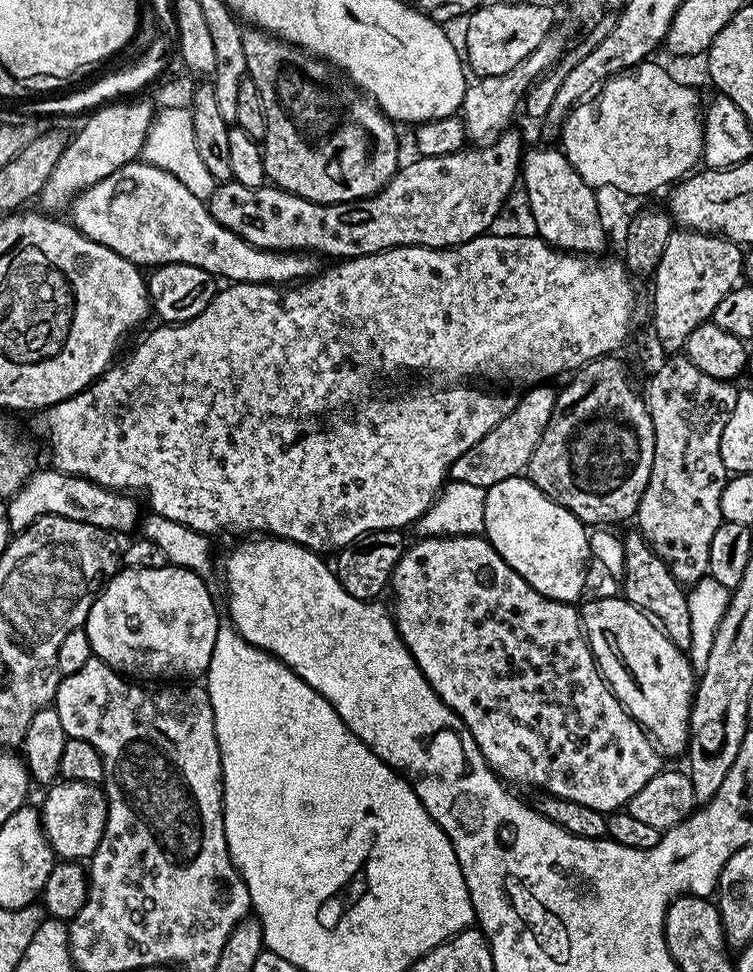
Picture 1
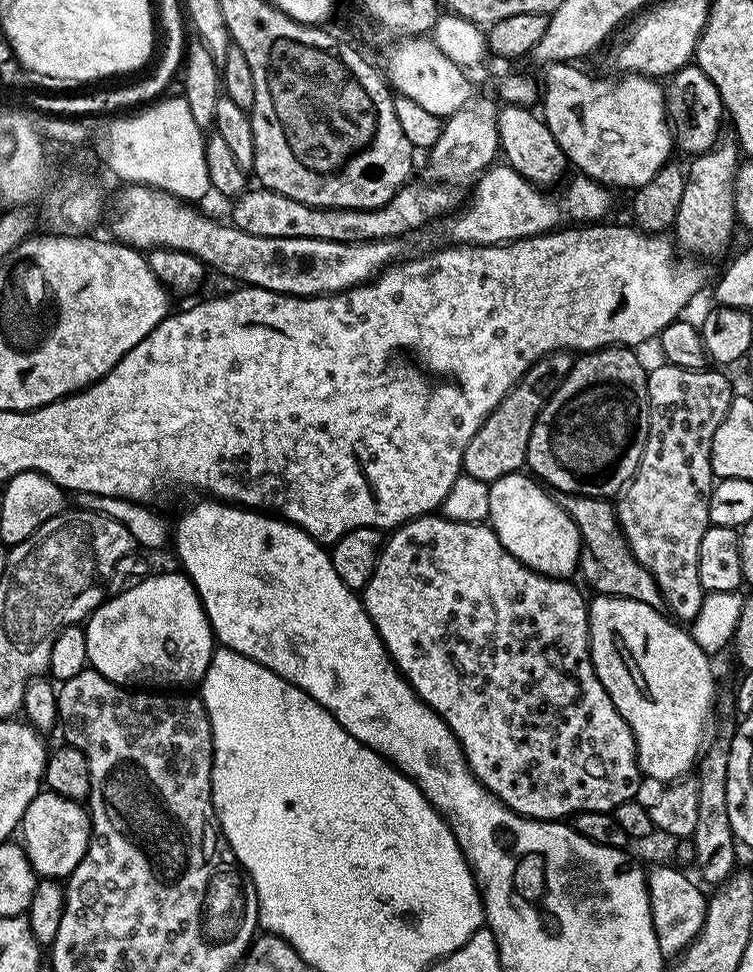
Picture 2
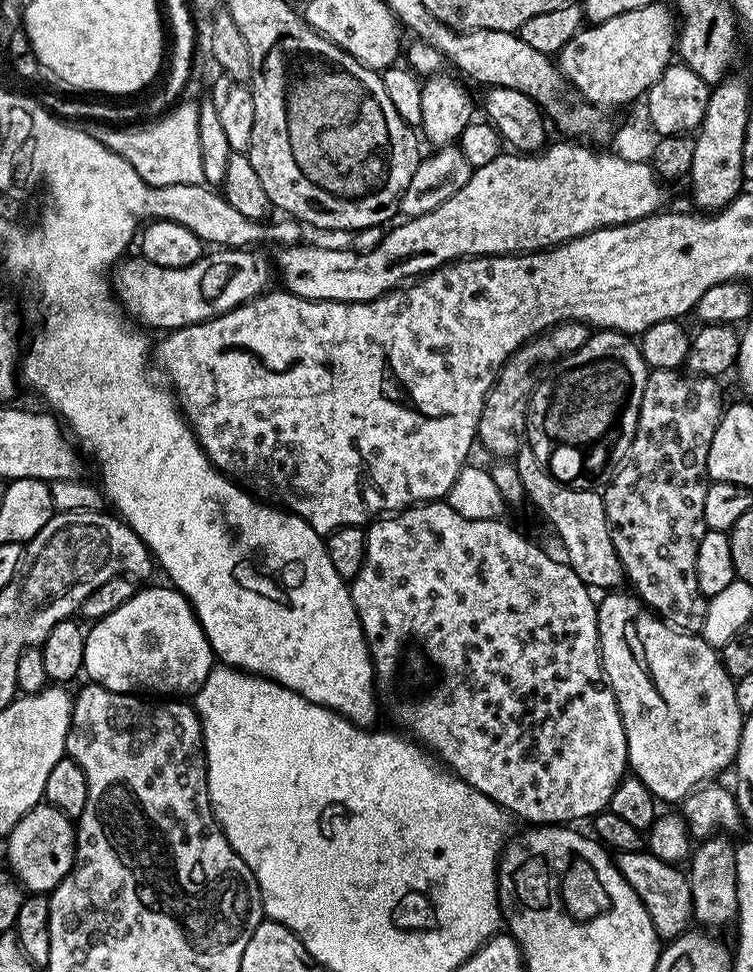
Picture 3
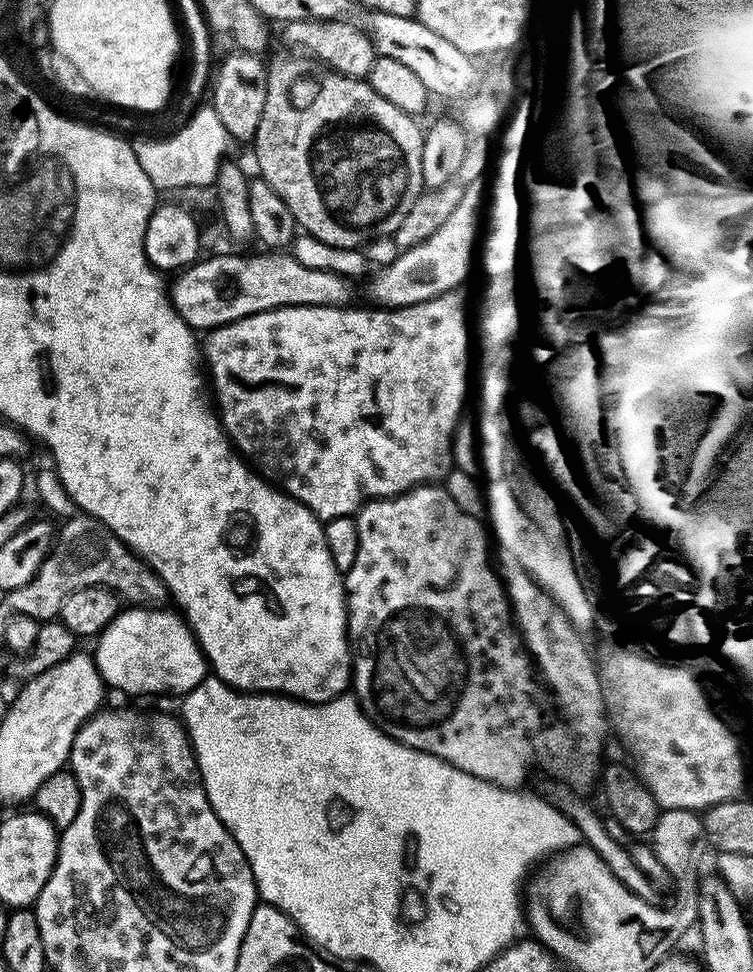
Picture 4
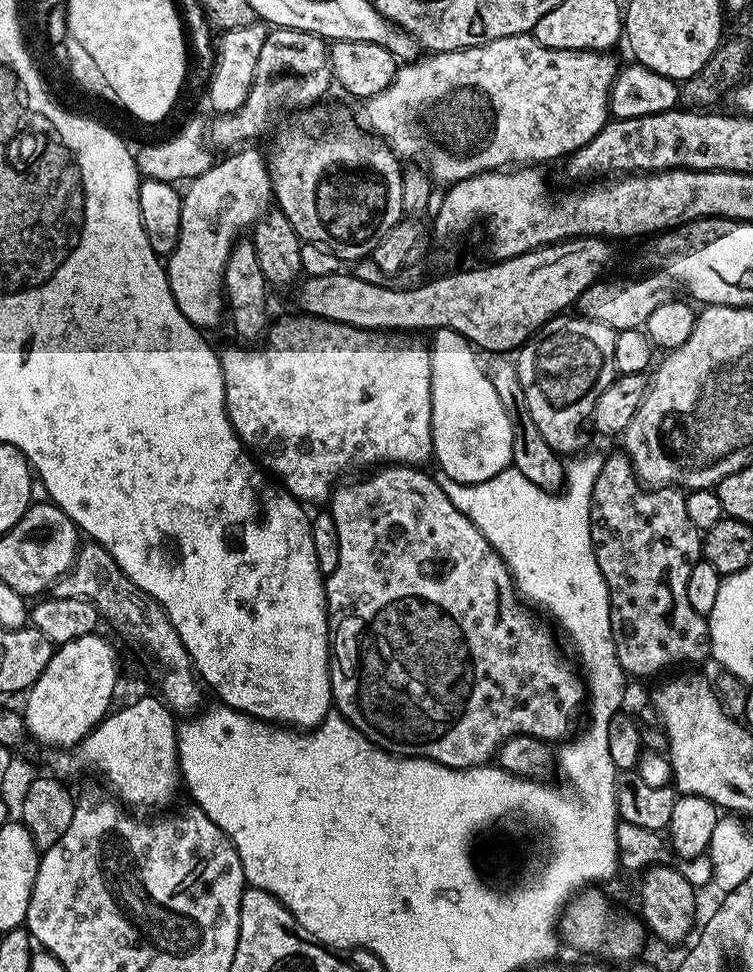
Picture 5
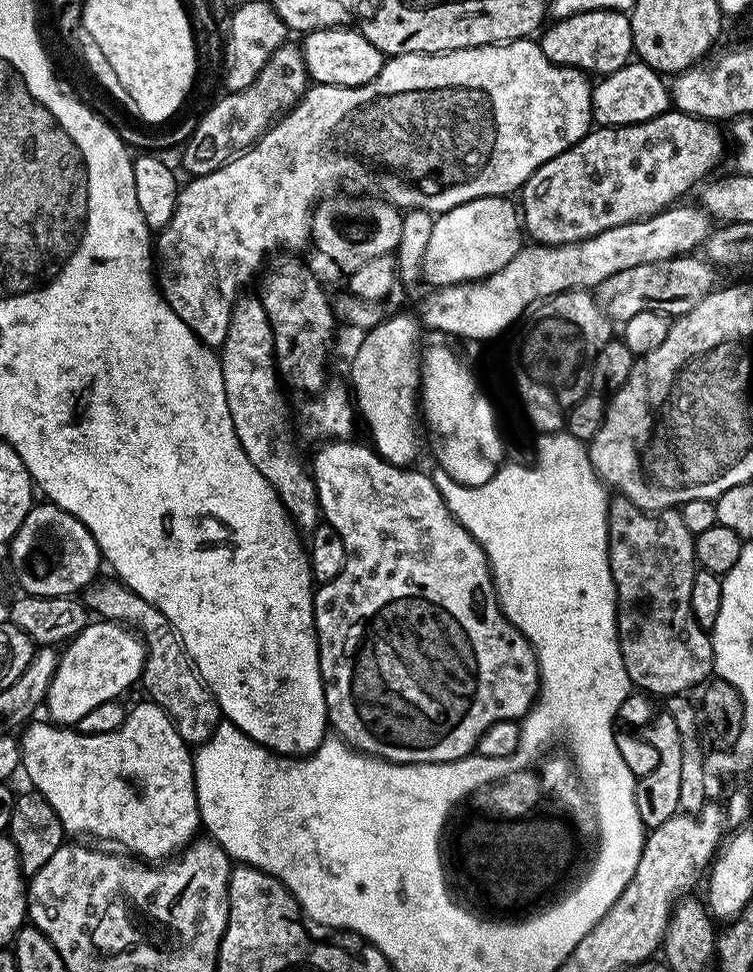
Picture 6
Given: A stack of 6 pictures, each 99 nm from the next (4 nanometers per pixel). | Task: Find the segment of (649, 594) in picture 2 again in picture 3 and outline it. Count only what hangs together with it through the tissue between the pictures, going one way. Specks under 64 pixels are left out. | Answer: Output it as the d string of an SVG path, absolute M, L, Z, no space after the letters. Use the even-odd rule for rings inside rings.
M521 446L517 450L514 465L524 487L527 502L540 508L541 514L552 523L552 528L564 547L566 562L574 570L574 574L578 574L578 578L582 578L582 582L588 585L589 589L619 589L616 587L620 583L623 585L626 577L622 562L614 550L614 542L608 533L603 495L596 490L578 490L569 484L558 482L548 473L547 468L538 462L538 458L534 458L532 449L527 446Z

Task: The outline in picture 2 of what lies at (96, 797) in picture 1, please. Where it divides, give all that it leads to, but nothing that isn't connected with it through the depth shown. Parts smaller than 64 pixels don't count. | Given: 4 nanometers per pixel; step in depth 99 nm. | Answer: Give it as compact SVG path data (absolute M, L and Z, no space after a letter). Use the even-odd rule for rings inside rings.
M42 790L26 806L26 814L18 829L24 853L37 877L63 881L82 862L92 837L92 817L81 801L64 798ZM24 839L24 840L23 840Z

